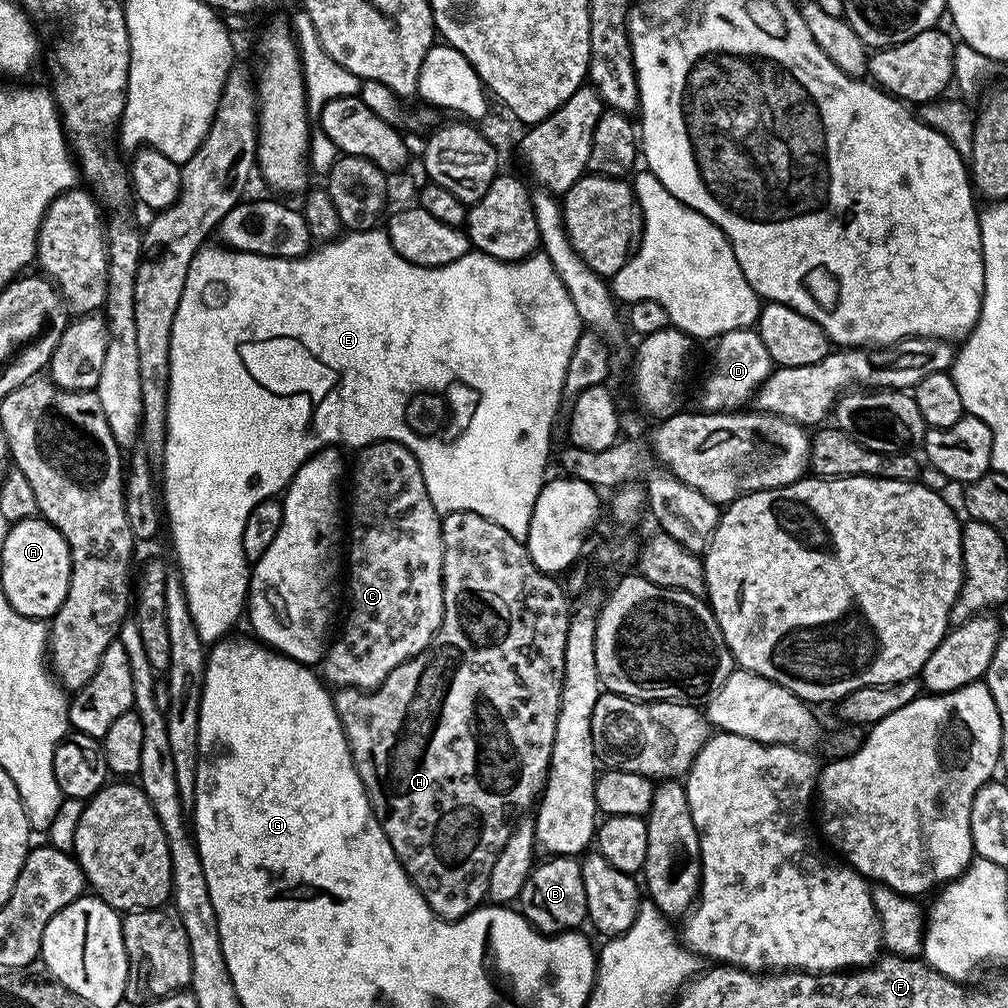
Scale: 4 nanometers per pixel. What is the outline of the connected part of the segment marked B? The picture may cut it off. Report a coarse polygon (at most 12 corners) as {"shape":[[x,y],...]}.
{"shape":[[541,859],[518,897],[545,934],[588,920],[581,861]]}

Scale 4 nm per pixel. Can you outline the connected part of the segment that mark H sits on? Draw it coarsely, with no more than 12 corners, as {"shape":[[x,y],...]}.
{"shape":[[449,512],[444,617],[334,703],[444,920],[544,791],[570,603]]}

